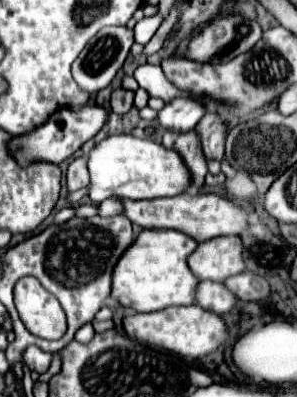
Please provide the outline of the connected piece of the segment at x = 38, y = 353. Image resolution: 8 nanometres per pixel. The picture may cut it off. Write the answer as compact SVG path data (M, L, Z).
M30 346L22 358L31 371L46 372L52 362L52 354L42 352L38 346Z

